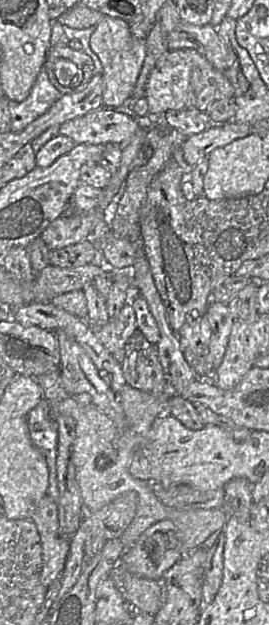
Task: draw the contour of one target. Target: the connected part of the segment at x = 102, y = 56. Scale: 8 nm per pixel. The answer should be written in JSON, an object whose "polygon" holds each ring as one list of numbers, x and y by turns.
{"polygon":[[104,16,94,28,89,46,104,70,102,106,117,108,128,102,133,95,146,56,144,40,134,37,130,30,130,24,119,18]]}

